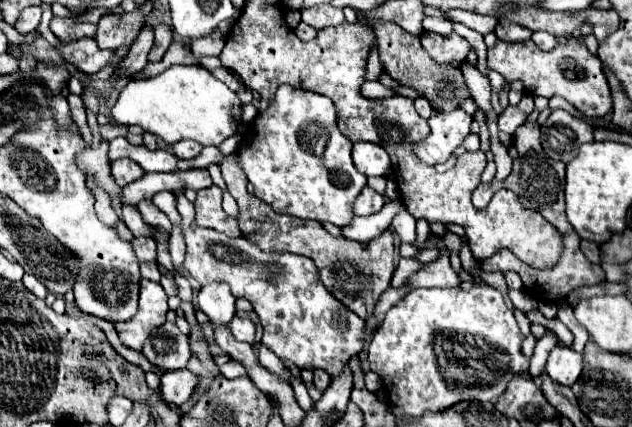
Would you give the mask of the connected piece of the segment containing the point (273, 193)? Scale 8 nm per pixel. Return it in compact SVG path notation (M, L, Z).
M285 84L277 90L277 96L269 104L269 108L249 124L249 130L239 144L237 156L249 182L255 188L255 196L267 202L275 212L297 216L303 220L333 222L335 226L347 226L353 218L355 196L367 184L367 178L359 174L353 166L351 146L351 140L347 140L337 128L335 106L327 96Z

